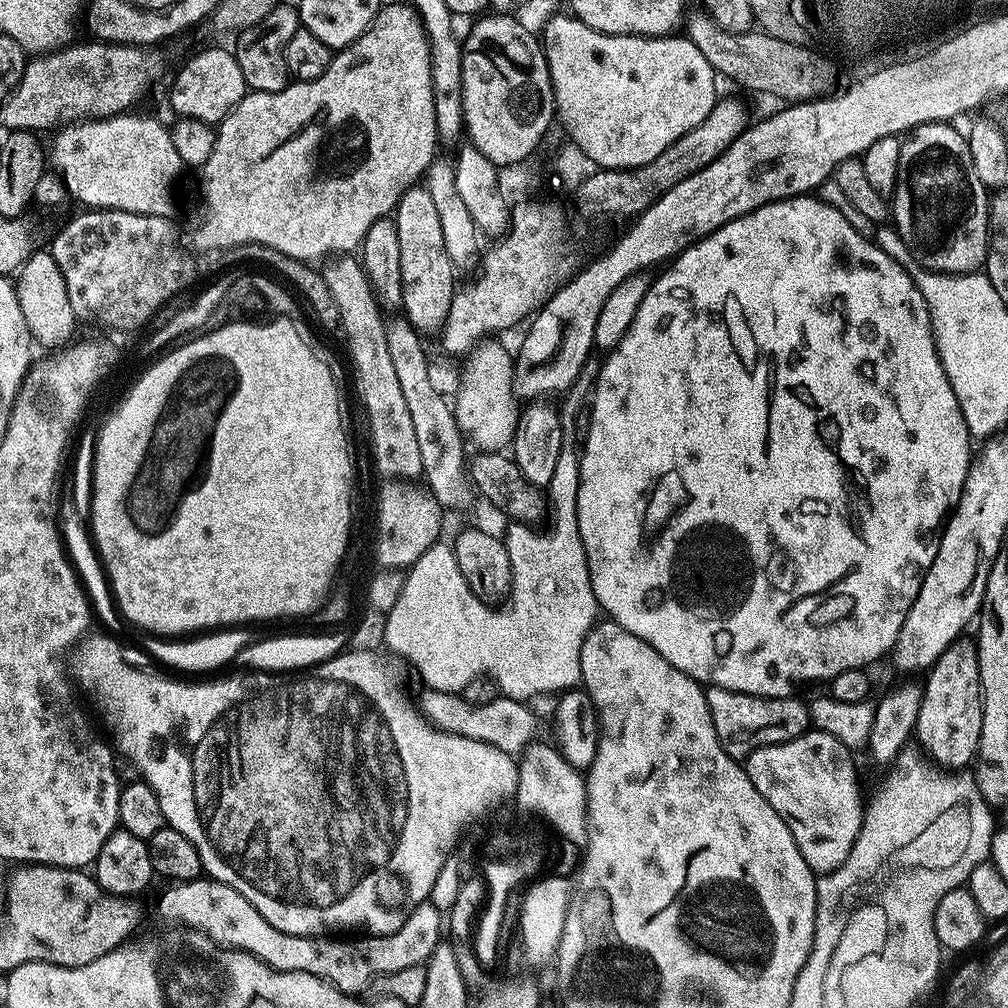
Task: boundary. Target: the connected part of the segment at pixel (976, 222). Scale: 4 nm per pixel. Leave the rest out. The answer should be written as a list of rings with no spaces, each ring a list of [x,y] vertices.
[[[937,122],[912,129],[900,146],[896,191],[890,197],[890,216],[893,221],[896,219],[896,234],[902,238],[909,257],[917,260],[920,263],[917,265],[925,272],[975,272],[983,269],[984,259],[988,257],[990,192],[978,182],[978,174],[974,174],[974,158],[970,158],[967,135],[952,127],[956,126]]]

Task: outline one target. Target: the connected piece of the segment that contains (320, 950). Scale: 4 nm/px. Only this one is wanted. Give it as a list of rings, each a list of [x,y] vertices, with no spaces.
[[[211,878],[185,880],[168,888],[160,900],[160,912],[168,919],[188,920],[196,924],[192,926],[199,926],[208,933],[213,941],[229,948],[241,948],[271,968],[283,972],[314,974],[333,984],[340,992],[349,994],[363,993],[360,991],[367,989],[372,981],[386,974],[394,974],[394,970],[427,965],[428,959],[442,942],[442,913],[427,902],[419,904],[410,918],[406,918],[406,922],[394,930],[394,934],[325,938],[295,936],[270,926],[270,922],[266,922],[266,918],[262,918],[262,914],[258,914],[258,910],[254,910],[254,906],[250,906],[250,902],[246,902],[238,890],[234,890],[234,886],[226,886]]]

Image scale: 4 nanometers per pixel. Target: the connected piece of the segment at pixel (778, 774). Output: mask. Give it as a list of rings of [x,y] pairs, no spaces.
[[[809,730],[790,742],[754,750],[743,761],[750,782],[758,794],[778,810],[786,822],[802,858],[817,874],[832,872],[850,854],[864,821],[865,801],[860,800],[853,753],[838,738]]]

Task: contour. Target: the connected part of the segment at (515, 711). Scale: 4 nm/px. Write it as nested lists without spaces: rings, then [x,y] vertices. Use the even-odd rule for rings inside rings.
[[[425,691],[422,711],[436,727],[450,734],[482,740],[509,754],[523,752],[535,736],[536,716],[527,707],[527,703],[512,699],[507,694],[500,694],[496,699],[485,704],[471,704],[463,695],[455,692]]]

